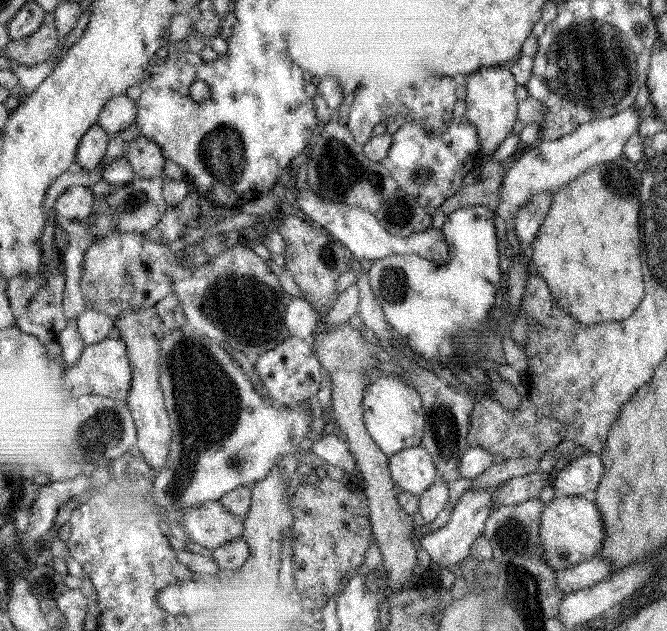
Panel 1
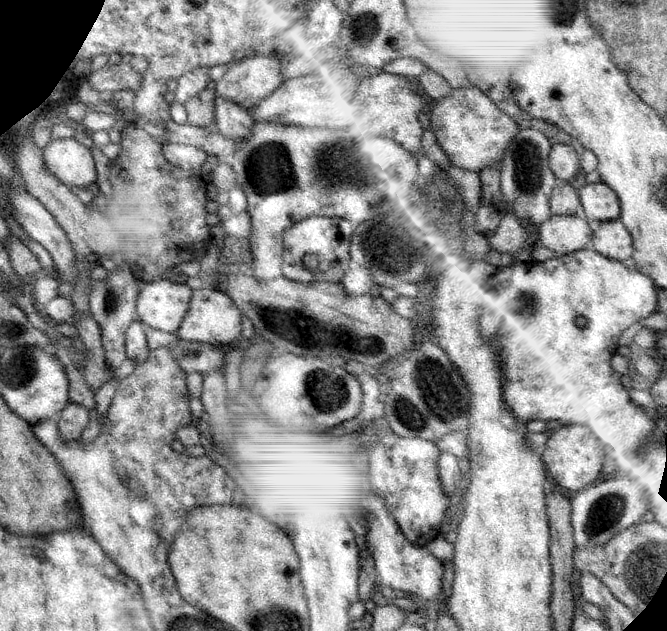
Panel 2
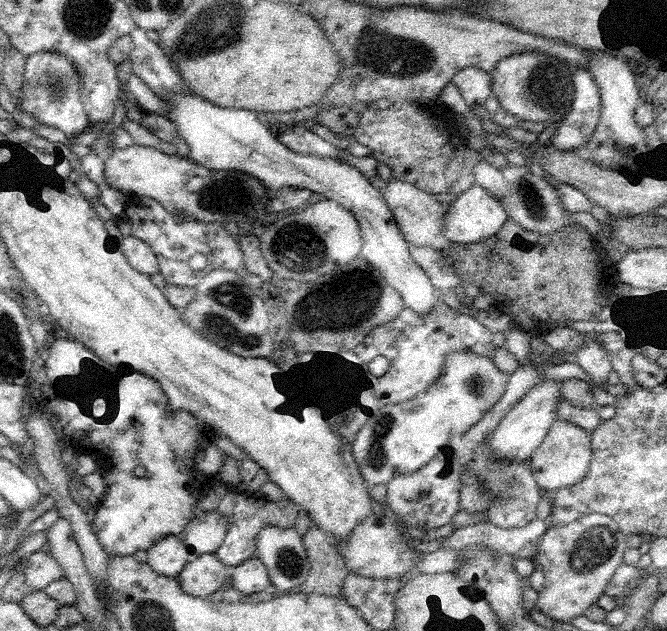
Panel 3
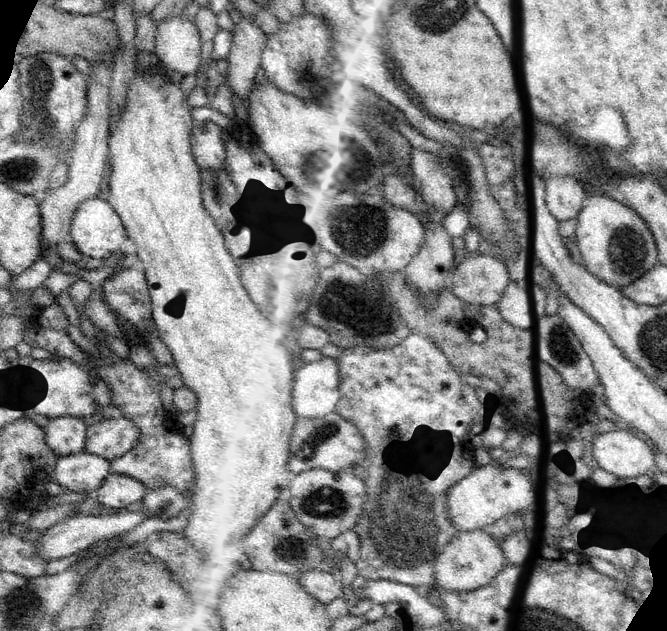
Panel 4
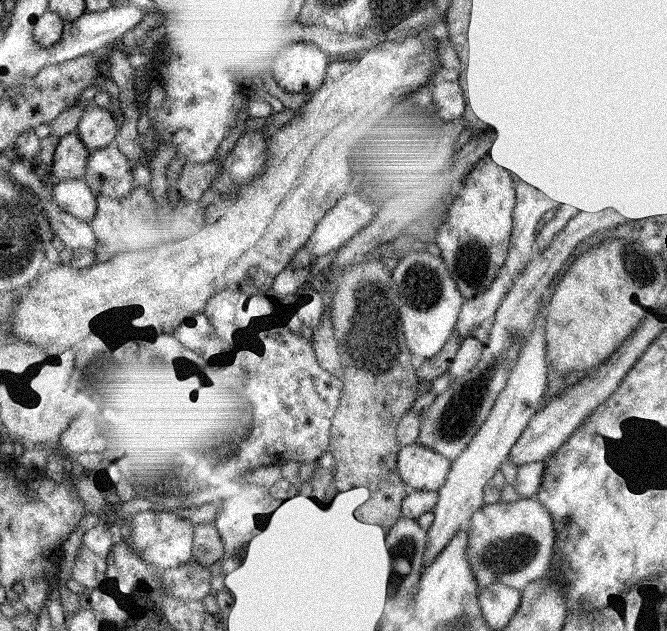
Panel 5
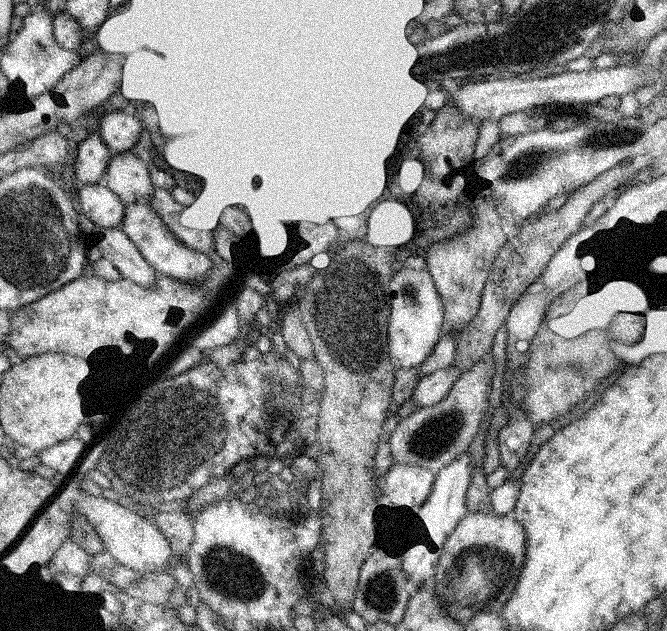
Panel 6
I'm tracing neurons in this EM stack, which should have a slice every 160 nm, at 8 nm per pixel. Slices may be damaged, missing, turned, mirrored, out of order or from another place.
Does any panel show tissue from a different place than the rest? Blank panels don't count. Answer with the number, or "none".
none

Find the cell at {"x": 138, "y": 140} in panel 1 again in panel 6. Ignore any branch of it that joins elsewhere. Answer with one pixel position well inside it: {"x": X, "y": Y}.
{"x": 130, "y": 178}

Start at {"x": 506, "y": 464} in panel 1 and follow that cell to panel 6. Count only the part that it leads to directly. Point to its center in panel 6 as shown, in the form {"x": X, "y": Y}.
{"x": 383, "y": 593}

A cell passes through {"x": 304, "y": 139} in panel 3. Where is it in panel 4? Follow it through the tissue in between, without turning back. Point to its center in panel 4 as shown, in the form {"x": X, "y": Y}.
{"x": 431, "y": 179}

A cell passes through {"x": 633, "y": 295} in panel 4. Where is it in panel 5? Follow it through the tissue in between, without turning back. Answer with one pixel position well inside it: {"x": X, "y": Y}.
{"x": 500, "y": 602}

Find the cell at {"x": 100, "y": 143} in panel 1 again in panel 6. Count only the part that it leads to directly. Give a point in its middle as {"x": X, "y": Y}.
{"x": 93, "y": 156}

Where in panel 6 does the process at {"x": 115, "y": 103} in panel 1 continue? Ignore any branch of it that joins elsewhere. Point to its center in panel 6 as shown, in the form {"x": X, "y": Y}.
{"x": 121, "y": 130}

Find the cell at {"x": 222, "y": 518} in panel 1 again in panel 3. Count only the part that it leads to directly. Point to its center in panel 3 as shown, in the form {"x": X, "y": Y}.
{"x": 563, "y": 456}

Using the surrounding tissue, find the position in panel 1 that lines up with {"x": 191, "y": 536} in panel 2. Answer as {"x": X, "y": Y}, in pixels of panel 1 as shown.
{"x": 594, "y": 319}

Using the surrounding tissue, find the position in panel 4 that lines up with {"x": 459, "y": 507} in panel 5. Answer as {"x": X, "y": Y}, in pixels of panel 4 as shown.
{"x": 560, "y": 288}

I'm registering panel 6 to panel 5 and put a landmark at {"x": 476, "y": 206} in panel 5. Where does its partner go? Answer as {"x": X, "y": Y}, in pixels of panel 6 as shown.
{"x": 461, "y": 210}

